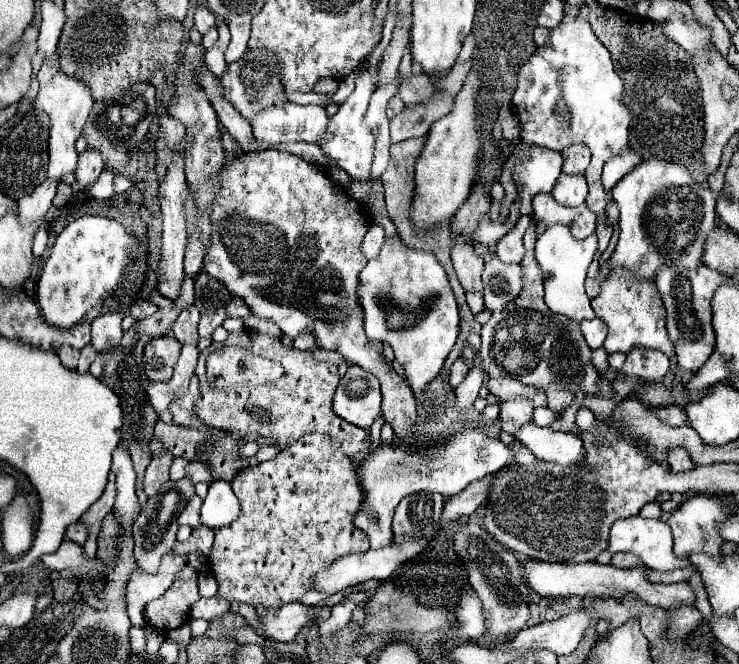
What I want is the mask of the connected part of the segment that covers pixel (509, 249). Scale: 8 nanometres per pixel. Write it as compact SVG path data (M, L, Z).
M521 216L517 220L515 228L497 242L497 256L499 256L499 260L503 260L507 264L519 264L521 262L521 258L525 254L523 234L531 226L531 222L533 222L531 216Z

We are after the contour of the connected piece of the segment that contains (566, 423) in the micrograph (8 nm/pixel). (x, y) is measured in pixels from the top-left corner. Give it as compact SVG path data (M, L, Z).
M574 400L571 406L564 411L564 418L559 418L553 422L553 424L551 424L551 428L555 431L568 432L575 424L575 416L580 406L581 405Z

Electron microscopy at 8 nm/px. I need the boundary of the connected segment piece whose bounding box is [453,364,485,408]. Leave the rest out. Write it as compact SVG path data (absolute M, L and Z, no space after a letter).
M473 366L469 370L469 374L465 376L463 384L459 384L453 392L455 392L455 406L457 408L469 408L473 406L477 394L479 394L479 388L483 386L483 368L481 366Z

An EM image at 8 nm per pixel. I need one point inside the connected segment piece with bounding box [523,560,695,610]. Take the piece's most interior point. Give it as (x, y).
(588, 579)

